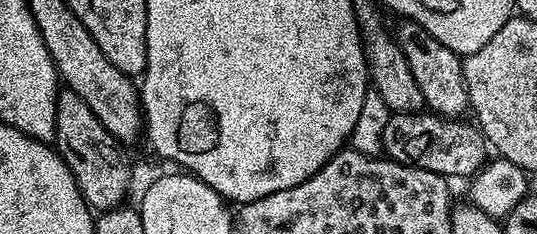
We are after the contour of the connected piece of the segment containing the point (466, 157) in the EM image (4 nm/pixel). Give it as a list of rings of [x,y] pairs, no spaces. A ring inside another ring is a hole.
[[[432,112],[390,113],[380,139],[381,149],[390,159],[408,160],[410,163],[421,165],[425,170],[448,176],[450,179],[468,179],[487,161],[485,135],[476,125],[468,126],[465,120],[446,120],[440,114]]]

